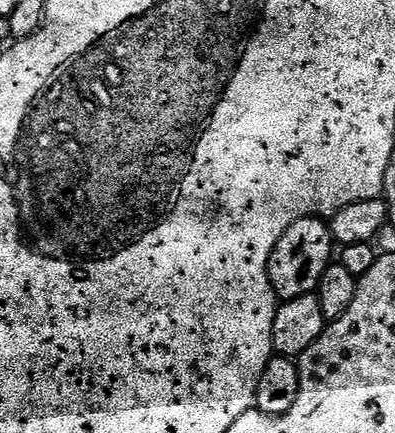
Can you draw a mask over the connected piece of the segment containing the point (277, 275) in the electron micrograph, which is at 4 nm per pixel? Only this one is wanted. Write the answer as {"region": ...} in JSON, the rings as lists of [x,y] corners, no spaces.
{"region":[[[320,216],[304,217],[291,223],[269,260],[269,281],[273,285],[273,292],[282,302],[310,296],[334,257],[333,233]]]}

